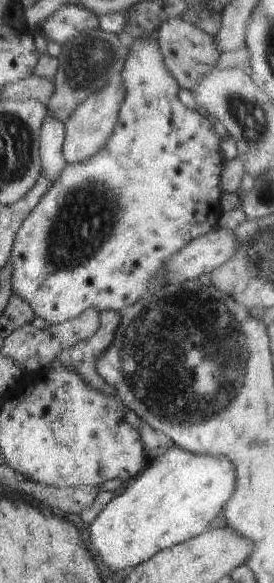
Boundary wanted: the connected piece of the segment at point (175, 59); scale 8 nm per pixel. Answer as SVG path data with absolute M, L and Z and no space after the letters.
M172 17L164 21L158 27L156 34L156 40L168 72L171 72L171 76L177 80L181 89L194 92L195 86L201 81L201 78L209 75L216 68L216 63L221 55L216 38L180 17Z

